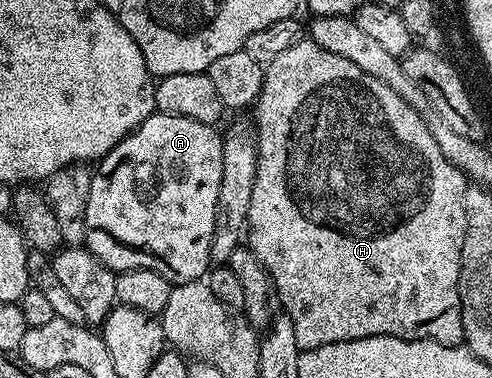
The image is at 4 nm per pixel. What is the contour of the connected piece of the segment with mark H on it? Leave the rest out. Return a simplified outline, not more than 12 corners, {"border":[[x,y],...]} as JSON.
{"border":[[267,63],[247,246],[301,351],[465,341],[467,179],[383,80]]}

